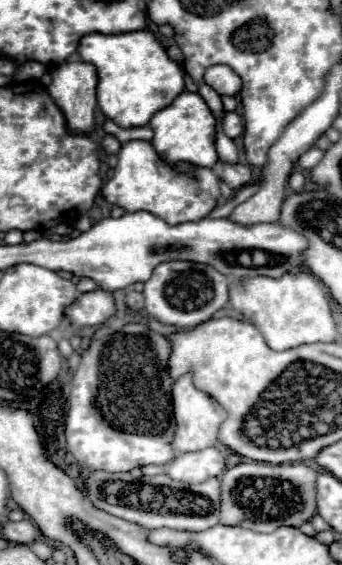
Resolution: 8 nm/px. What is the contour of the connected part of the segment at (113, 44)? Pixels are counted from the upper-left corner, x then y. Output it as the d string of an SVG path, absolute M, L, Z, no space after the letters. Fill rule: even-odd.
M148 28L122 34L88 34L80 40L78 54L98 70L98 106L118 126L146 126L154 112L166 108L184 92L184 70L168 56L166 46Z

